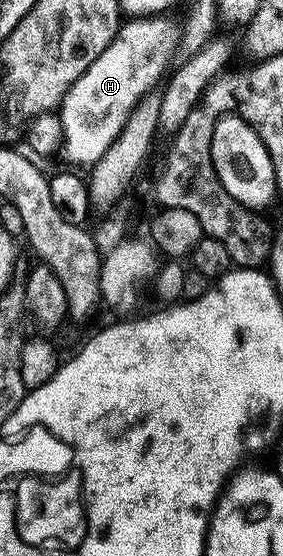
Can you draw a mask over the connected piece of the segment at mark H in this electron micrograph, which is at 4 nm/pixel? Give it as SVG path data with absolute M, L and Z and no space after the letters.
M143 17L124 22L105 53L73 81L57 108L64 157L71 163L98 162L117 141L135 107L153 89L151 77L161 73L161 67L167 67L163 59L151 59L151 37L143 35Z

